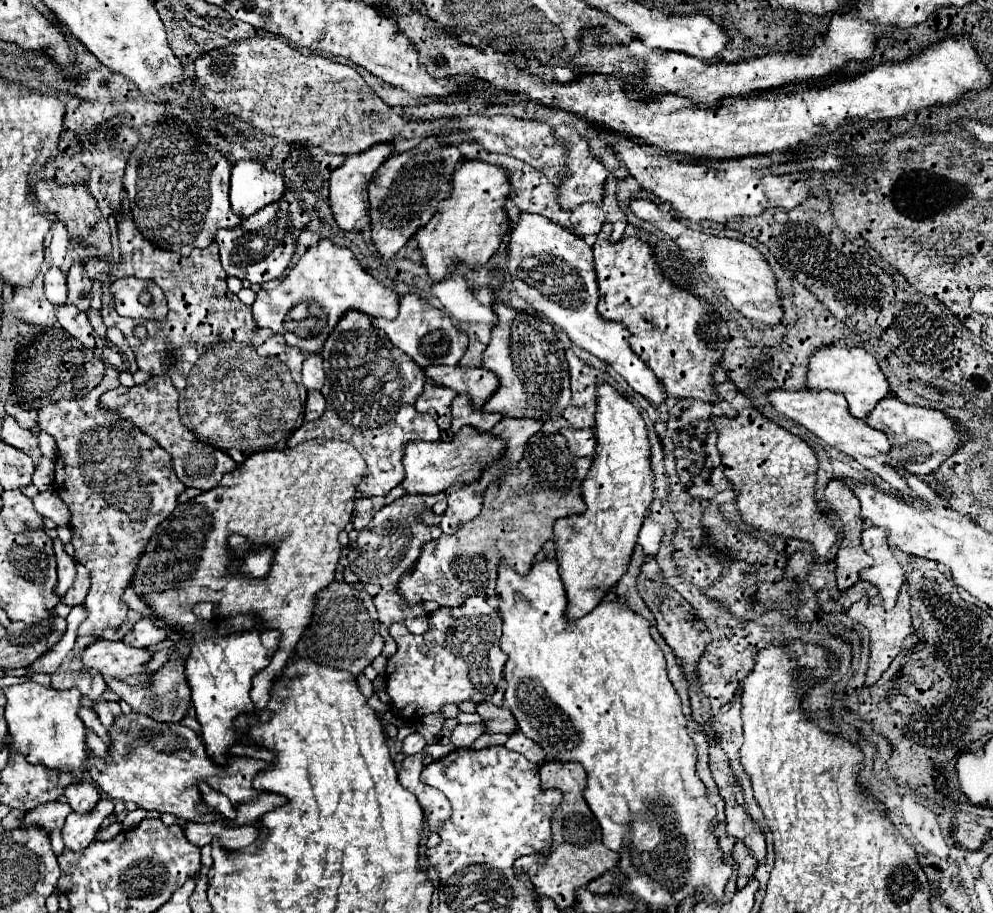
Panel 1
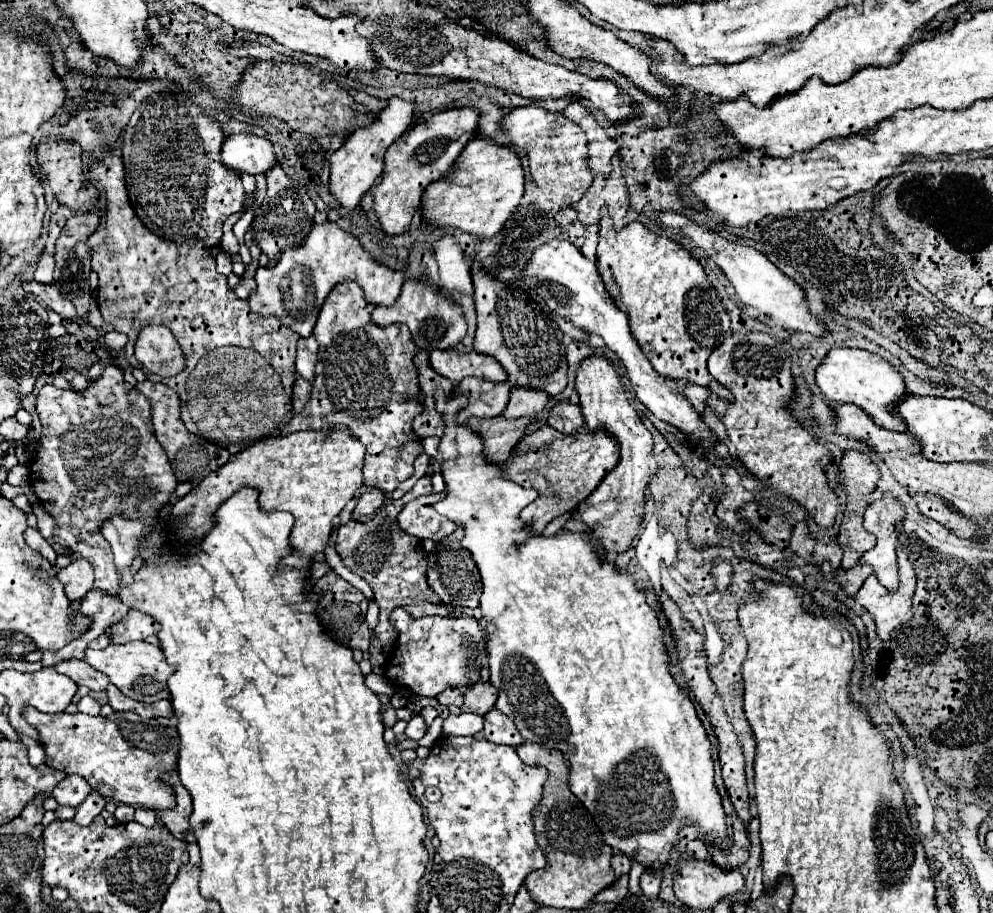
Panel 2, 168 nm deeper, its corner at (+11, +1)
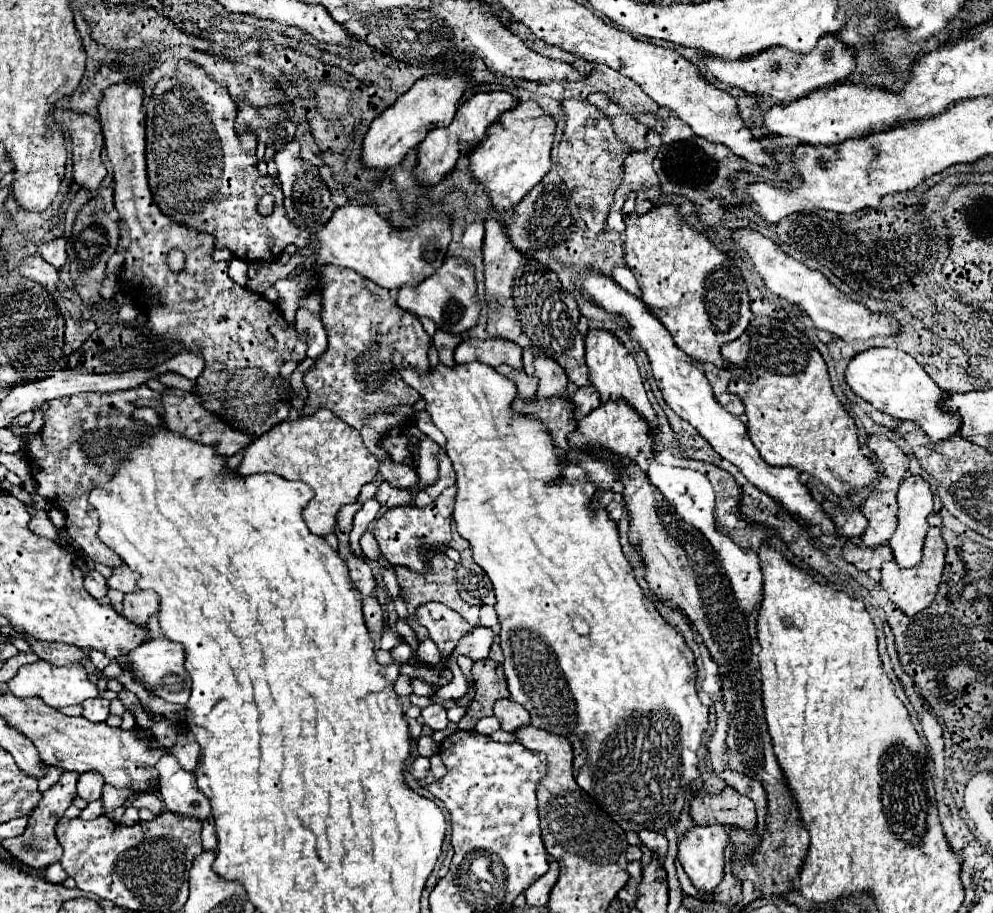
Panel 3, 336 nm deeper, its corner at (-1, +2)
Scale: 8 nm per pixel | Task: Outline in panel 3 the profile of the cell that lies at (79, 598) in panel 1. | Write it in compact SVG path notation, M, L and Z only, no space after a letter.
M90 571L86 577L84 577L84 587L88 589L88 593L96 599L104 597L108 593L108 587L106 587L106 581L104 577L98 573L98 571Z

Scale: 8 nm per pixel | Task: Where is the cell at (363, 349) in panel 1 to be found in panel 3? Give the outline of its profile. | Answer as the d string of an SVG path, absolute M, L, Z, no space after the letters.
M336 265L322 267L320 315L328 333L328 349L304 375L310 397L300 415L314 415L318 409L330 409L360 431L364 445L380 459L380 475L384 481L392 487L414 487L418 481L416 469L404 461L392 461L388 451L382 449L382 441L412 419L414 403L420 399L418 391L404 383L398 367L392 363L392 355L398 351L404 357L404 369L414 369L420 375L428 373L430 335L424 331L416 315L408 315L396 307L388 289L356 275L352 269Z

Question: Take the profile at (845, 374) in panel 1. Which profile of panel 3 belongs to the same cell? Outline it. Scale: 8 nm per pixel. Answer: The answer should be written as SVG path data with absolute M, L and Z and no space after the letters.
M872 347L858 355L854 355L846 367L846 383L848 387L880 409L886 415L892 415L894 419L910 419L916 423L932 441L946 439L954 435L960 427L958 415L946 415L940 411L940 399L946 397L946 393L928 377L928 373L916 363L914 357L910 357L904 351L898 349L886 349L886 347Z

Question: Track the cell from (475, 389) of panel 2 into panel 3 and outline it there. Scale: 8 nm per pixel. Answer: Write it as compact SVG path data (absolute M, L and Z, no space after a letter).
M510 371L506 375L510 381L516 383L516 397L522 399L522 401L528 401L534 397L536 393L536 385L538 385L538 379L534 377L528 377L524 371Z

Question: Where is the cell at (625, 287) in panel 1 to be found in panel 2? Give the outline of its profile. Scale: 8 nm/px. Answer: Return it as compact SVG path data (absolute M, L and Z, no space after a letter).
M602 216L598 272L614 292L616 306L628 314L632 334L660 376L696 382L720 396L730 394L706 368L710 352L730 334L730 316L708 282L704 266L688 250L666 236L654 234L638 220L616 230L610 216Z

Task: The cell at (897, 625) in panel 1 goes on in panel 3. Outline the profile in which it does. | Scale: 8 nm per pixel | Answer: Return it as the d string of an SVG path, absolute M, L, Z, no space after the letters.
M934 513L928 517L928 523L930 523L930 531L926 535L926 541L924 541L924 555L922 555L922 561L918 567L914 569L898 569L894 561L890 563L884 563L882 565L882 579L880 579L880 585L882 589L888 593L890 601L902 609L902 613L906 617L914 617L916 613L924 611L932 601L934 601L934 595L938 591L938 583L940 583L940 577L942 577L942 569L944 569L944 553L946 553L946 545L942 541L942 535L940 535L940 529L942 529L942 519Z

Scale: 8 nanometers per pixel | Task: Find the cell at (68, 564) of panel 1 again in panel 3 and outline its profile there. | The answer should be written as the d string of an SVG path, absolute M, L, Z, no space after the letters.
M36 511L32 521L30 521L30 531L40 535L40 537L46 537L50 541L56 541L58 539L58 533L56 533L56 527L52 525L52 521L48 519L46 511Z

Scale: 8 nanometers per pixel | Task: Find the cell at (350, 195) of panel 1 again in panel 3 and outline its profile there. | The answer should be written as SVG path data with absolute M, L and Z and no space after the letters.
M452 73L452 75L430 75L424 79L418 79L410 91L400 95L394 105L390 105L386 111L382 111L370 125L368 133L364 135L360 163L364 163L366 169L376 171L388 171L394 169L408 149L416 147L430 129L448 125L456 113L458 99L468 89L468 73Z

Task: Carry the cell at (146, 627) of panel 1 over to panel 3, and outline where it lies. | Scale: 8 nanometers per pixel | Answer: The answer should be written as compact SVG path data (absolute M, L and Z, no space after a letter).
M134 591L134 593L128 593L124 597L124 609L122 609L122 615L134 623L134 625L140 625L144 627L146 621L152 617L152 615L158 615L160 611L160 597L154 593L154 591Z

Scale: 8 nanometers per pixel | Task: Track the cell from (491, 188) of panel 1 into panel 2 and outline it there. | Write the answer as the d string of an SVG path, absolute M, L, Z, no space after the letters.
M476 136L464 146L454 162L456 168L450 176L426 188L421 201L424 218L440 226L472 232L482 238L494 236L516 210L524 194L524 170L518 154L504 144L488 142L486 138Z

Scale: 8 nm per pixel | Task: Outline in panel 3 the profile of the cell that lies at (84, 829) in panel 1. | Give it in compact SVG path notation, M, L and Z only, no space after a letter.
M104 787L102 789L102 809L104 813L110 813L114 811L116 807L124 805L124 801L132 795L134 791L128 791L128 789L116 789L116 787Z

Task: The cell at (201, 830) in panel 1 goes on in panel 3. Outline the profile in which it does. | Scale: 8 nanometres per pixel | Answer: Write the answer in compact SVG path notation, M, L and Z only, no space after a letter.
M166 755L164 759L160 759L156 769L160 773L158 791L168 811L198 821L210 817L211 806L208 797L196 787L194 773L184 771L174 759L174 755Z

